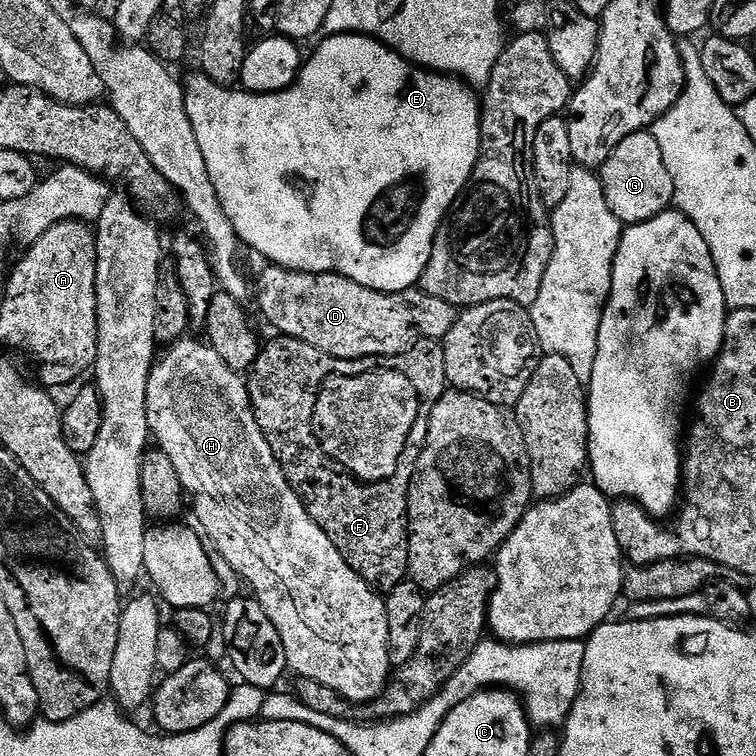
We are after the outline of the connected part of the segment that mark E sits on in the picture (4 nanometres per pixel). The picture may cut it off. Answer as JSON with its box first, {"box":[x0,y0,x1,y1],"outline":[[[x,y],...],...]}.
{"box":[182,32,481,292],"outline":[[[342,32],[325,35],[320,42],[313,50],[312,57],[303,61],[296,81],[282,92],[258,93],[235,87],[224,88],[228,86],[207,74],[195,74],[188,81],[185,79],[182,87],[186,114],[190,118],[194,138],[198,140],[198,150],[202,152],[220,208],[245,249],[253,248],[258,255],[268,259],[265,261],[269,265],[277,268],[299,272],[337,272],[339,276],[350,278],[376,292],[401,292],[419,285],[420,275],[428,265],[436,232],[452,209],[452,203],[470,183],[472,167],[480,156],[481,101],[472,97],[473,89],[469,85],[451,76],[409,64],[373,36]]]}

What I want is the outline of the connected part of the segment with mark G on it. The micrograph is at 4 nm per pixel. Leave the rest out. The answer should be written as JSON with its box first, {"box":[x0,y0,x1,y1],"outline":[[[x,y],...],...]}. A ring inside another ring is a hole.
{"box":[598,131,673,225],"outline":[[[651,131],[635,132],[622,138],[622,142],[618,142],[618,146],[612,149],[606,162],[600,165],[598,175],[602,195],[613,217],[619,223],[621,220],[621,225],[641,224],[650,218],[661,216],[663,212],[669,211],[673,203],[672,180],[664,168],[664,161],[660,158]]]}

